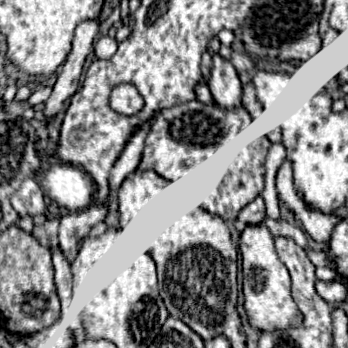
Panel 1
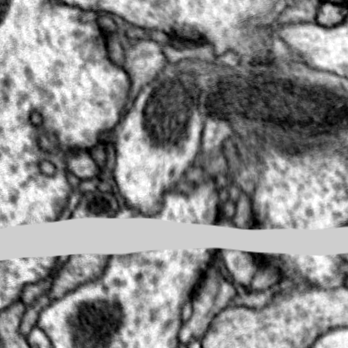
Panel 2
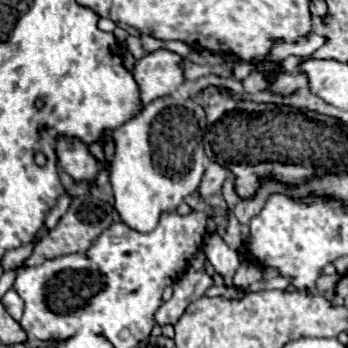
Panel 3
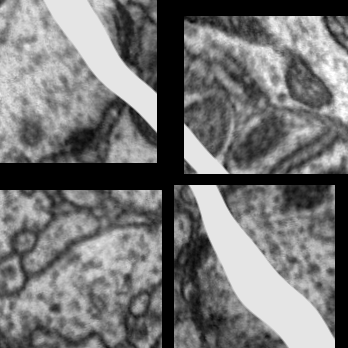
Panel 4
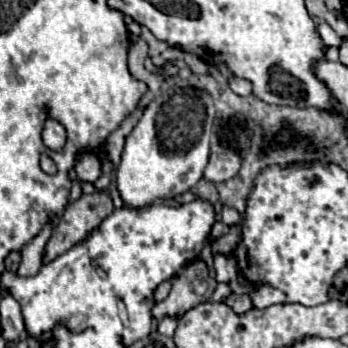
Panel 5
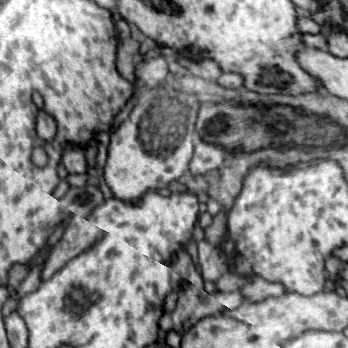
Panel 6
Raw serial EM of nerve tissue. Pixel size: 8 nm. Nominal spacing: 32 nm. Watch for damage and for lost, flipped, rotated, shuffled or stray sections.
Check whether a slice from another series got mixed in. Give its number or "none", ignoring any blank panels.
1

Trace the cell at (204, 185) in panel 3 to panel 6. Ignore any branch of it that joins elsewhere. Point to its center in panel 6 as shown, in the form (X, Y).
(207, 159)

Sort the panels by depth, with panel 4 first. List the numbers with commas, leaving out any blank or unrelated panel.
4, 5, 6, 2, 3

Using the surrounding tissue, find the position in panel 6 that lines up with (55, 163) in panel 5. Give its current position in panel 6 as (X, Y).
(46, 157)

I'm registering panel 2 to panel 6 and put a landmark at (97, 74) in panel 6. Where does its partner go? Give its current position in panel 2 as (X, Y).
(93, 75)

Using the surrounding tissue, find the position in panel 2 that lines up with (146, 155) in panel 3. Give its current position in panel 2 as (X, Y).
(142, 142)

